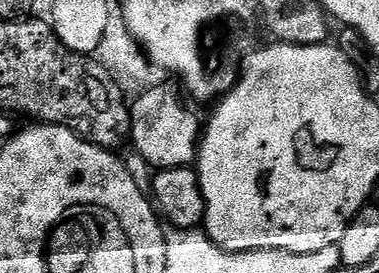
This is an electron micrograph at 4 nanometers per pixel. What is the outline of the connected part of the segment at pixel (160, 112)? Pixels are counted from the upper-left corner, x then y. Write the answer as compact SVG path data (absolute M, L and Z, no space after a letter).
M169 80L144 92L129 106L129 138L132 149L153 166L154 171L180 166L193 166L197 161L197 148L201 145L202 119L197 119L185 107L181 94Z

